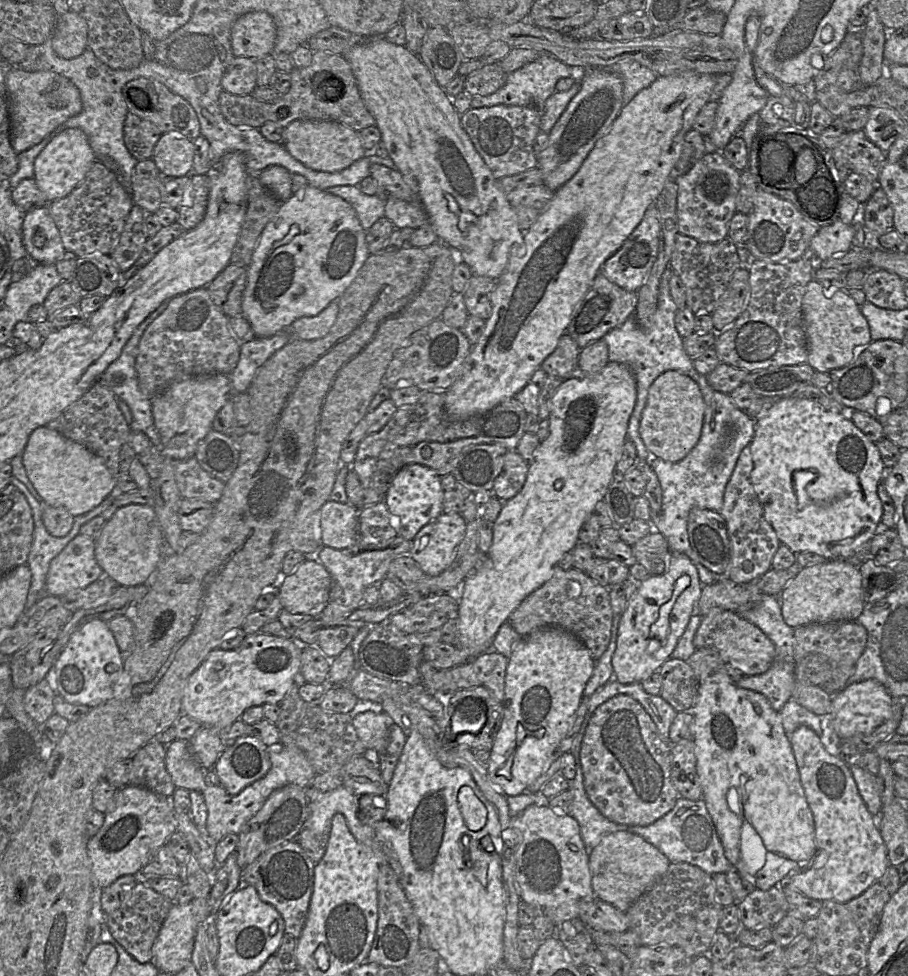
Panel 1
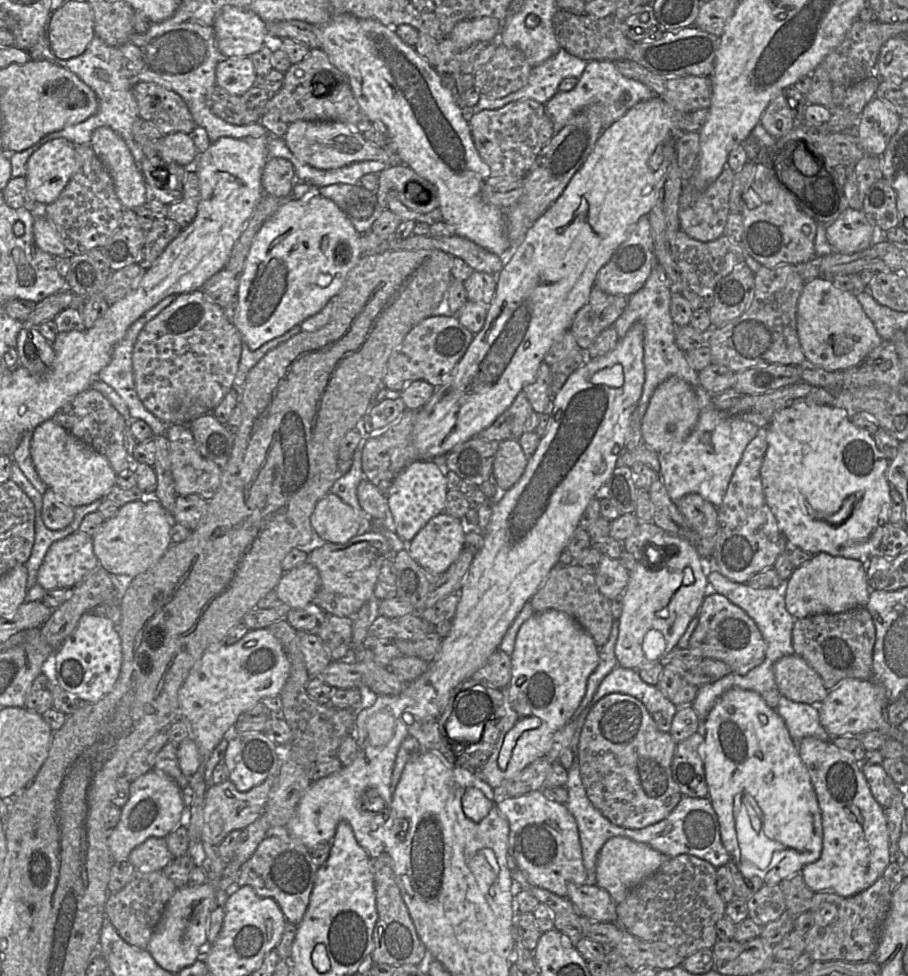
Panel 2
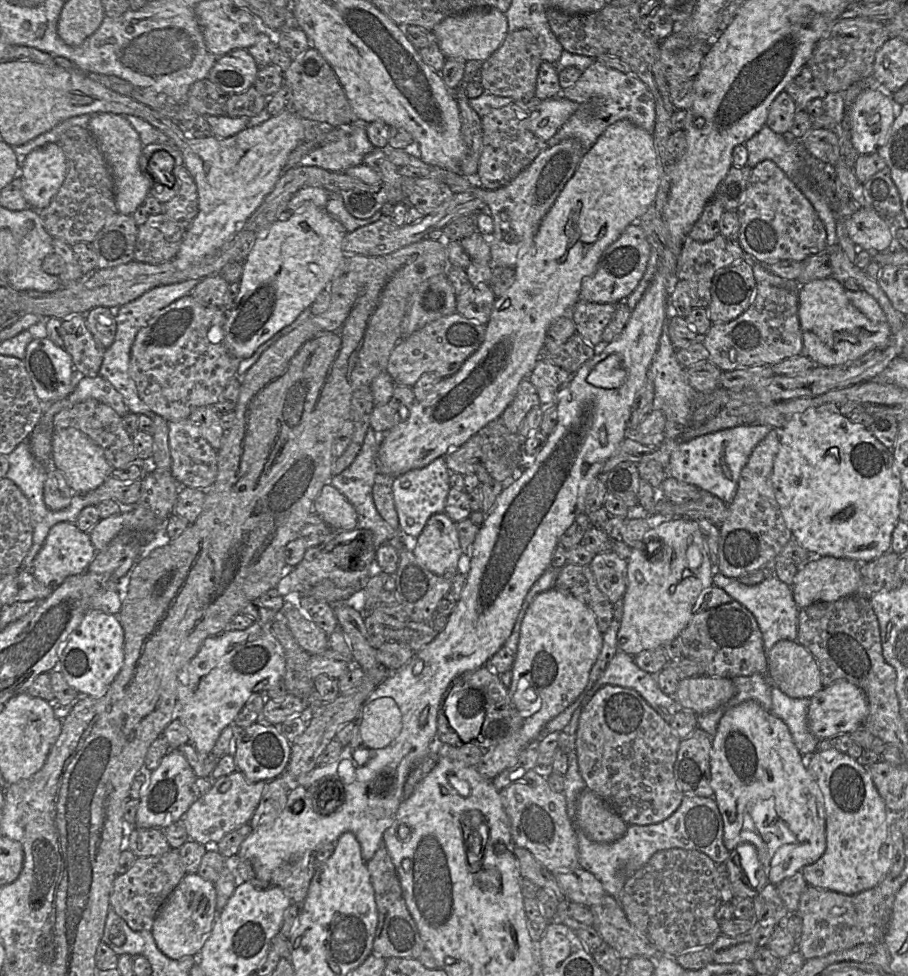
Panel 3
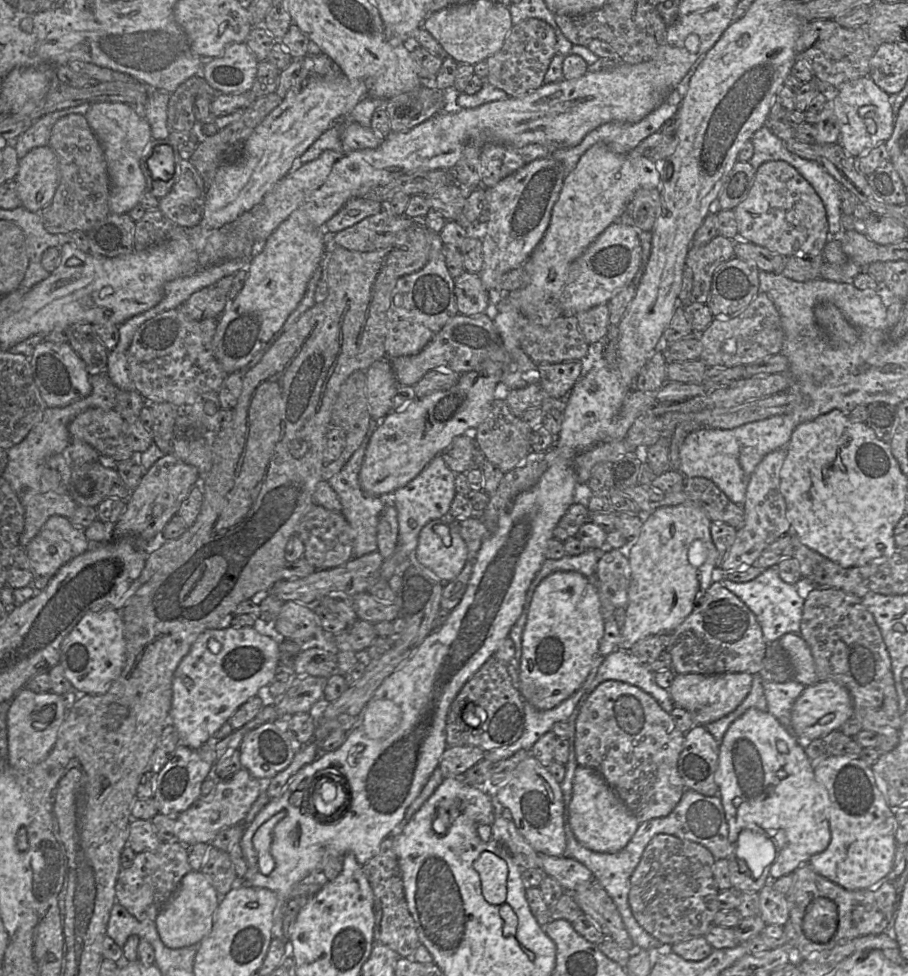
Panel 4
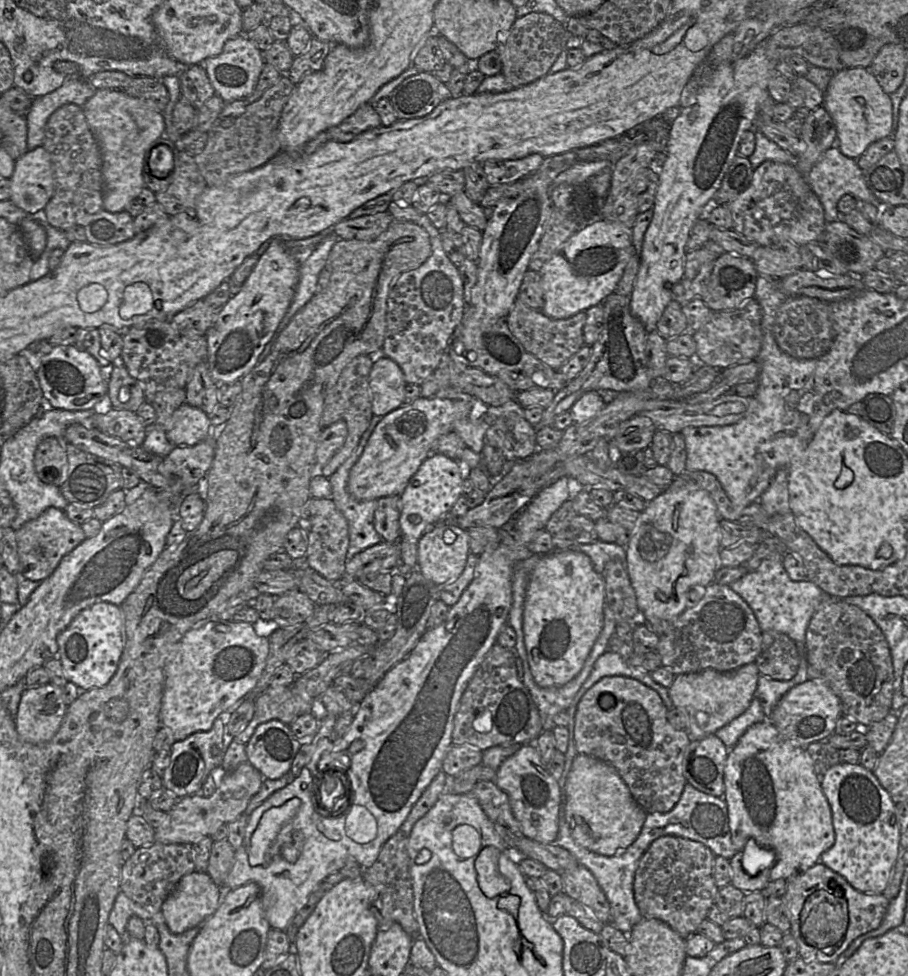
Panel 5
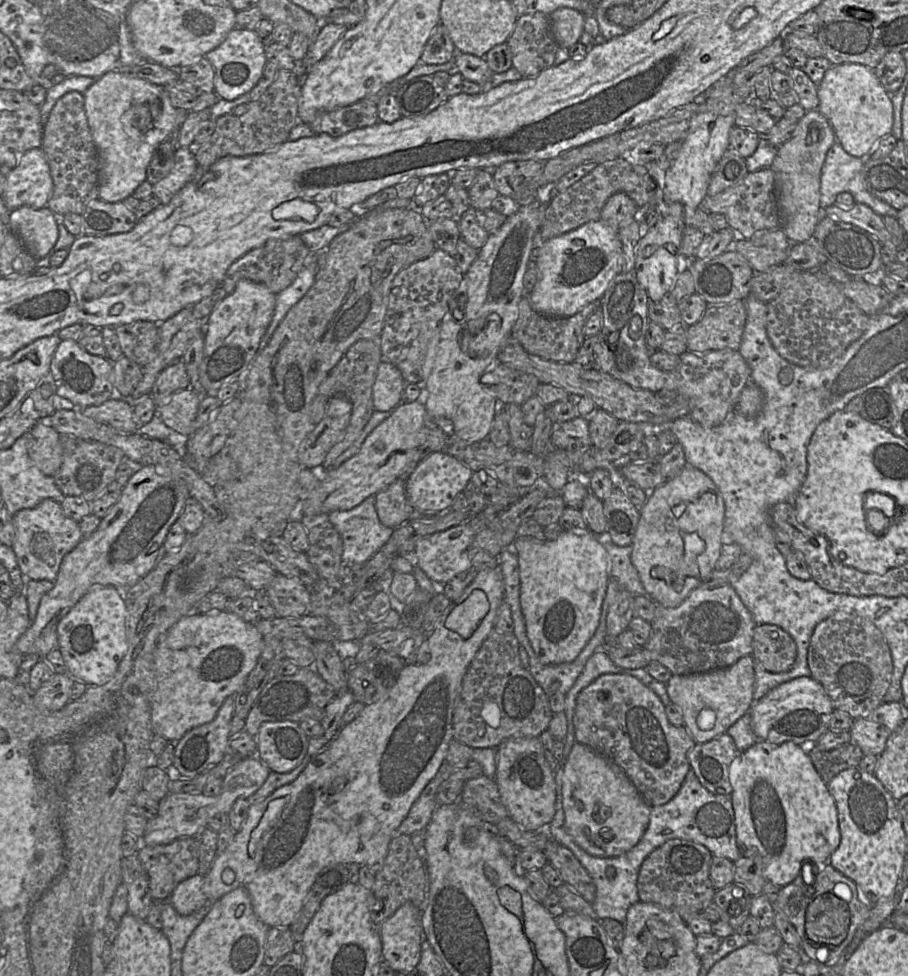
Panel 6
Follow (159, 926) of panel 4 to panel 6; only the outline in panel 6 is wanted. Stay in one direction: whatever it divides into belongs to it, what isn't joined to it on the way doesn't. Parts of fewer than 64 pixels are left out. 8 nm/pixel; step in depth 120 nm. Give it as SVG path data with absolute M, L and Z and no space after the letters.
M195 874L185 879L176 886L168 898L168 902L179 915L187 916L210 906L211 903L203 892L204 877Z

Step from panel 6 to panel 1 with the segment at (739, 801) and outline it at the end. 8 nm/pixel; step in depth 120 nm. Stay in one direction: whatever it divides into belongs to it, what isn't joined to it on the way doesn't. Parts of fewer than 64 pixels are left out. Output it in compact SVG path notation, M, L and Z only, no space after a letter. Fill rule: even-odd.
M716 672L699 683L697 698L690 712L693 716L691 739L695 745L702 799L729 862L760 890L770 889L793 872L811 869L817 852L814 817L780 713L773 709L763 694L741 688L725 674ZM731 787L735 787L739 793L740 814L729 809L727 792Z

